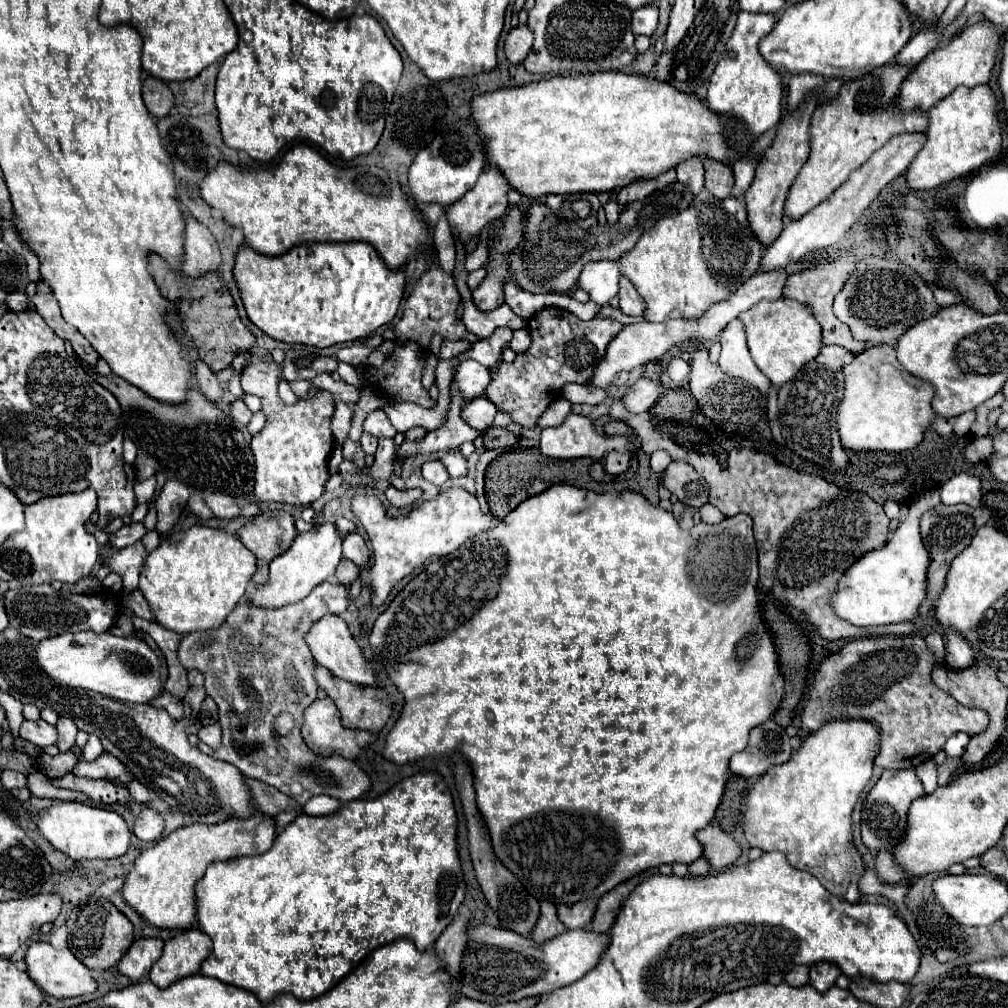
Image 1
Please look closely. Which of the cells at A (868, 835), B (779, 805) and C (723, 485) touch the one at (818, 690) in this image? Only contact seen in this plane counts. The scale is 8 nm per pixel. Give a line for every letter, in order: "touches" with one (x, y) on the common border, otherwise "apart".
A: touches (899, 768)
B: touches (855, 720)
C: touches (882, 635)

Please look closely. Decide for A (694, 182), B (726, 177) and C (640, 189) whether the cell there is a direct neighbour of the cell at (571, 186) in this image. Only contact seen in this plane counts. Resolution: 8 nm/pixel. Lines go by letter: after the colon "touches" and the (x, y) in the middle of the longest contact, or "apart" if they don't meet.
A: touches (688, 158)
B: touches (717, 159)
C: touches (646, 177)

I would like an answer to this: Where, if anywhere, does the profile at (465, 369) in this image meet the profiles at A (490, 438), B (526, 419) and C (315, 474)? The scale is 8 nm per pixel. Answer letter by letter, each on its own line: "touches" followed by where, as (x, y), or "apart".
A: apart
B: touches (488, 384)
C: apart

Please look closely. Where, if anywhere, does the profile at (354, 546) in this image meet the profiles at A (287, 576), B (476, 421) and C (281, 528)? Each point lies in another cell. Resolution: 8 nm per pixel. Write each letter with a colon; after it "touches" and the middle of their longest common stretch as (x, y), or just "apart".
A: touches (341, 549)
B: apart
C: apart

